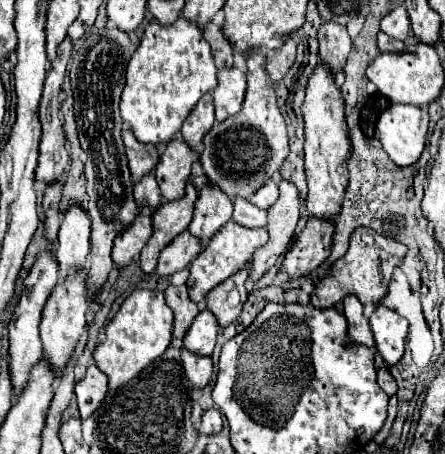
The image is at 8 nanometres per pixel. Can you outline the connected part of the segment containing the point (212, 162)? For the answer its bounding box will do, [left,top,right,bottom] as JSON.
[201,50,289,200]

